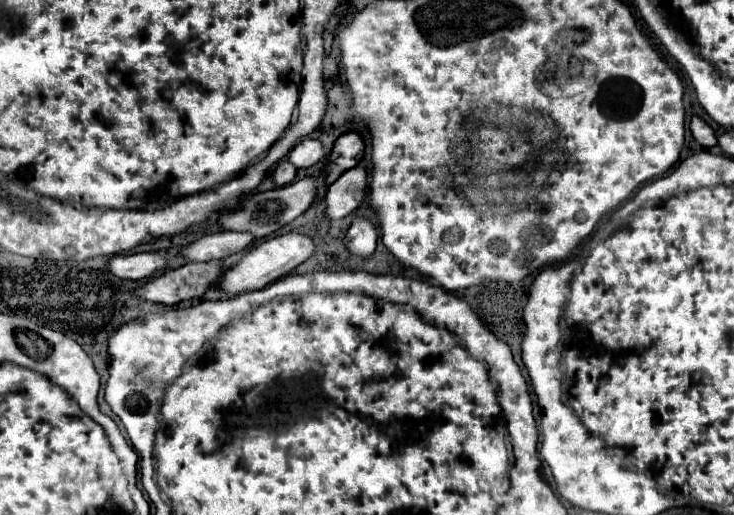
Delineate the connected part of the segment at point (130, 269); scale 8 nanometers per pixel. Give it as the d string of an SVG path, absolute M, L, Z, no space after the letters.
M135 253L135 255L119 255L111 259L111 273L121 279L139 281L151 277L153 273L167 267L167 259L161 253Z

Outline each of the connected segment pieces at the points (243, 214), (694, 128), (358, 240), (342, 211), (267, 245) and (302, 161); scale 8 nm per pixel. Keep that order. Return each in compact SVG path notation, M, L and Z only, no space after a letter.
M305 177L305 179L299 179L299 181L285 185L285 187L279 187L279 189L253 193L247 197L245 205L239 211L231 211L231 213L221 215L221 225L227 231L249 231L257 239L269 237L273 231L281 229L283 225L291 223L295 217L305 213L311 207L315 193L317 193L315 191L315 177Z
M693 117L691 123L689 123L689 129L691 129L691 135L697 143L701 143L703 147L713 147L717 143L717 137L713 133L713 129L701 119L701 117Z
M355 217L345 239L343 239L343 243L353 255L369 257L375 251L377 237L379 237L377 227L367 217Z
M361 161L357 167L345 171L333 185L327 189L327 217L343 219L353 213L365 200L368 188L368 172Z
M287 233L287 235L279 235L279 237L271 237L265 239L263 243L259 243L255 249L251 249L235 267L227 269L221 277L221 287L231 293L243 293L243 291L255 291L255 289L263 289L267 283L289 275L297 265L301 265L305 259L309 259L315 253L315 243L311 237L301 235L301 233Z
M303 139L289 153L289 161L299 169L307 169L319 163L323 157L325 157L325 149L317 139Z

